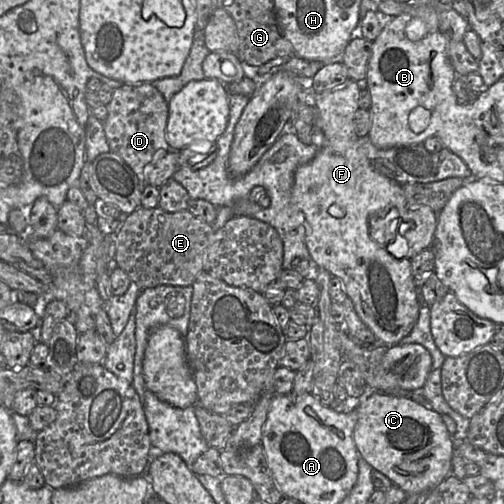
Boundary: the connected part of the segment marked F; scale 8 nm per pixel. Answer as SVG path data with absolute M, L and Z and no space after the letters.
M348 80L334 90L316 94L317 127L324 135L324 144L310 162L296 169L292 200L305 215L305 242L316 266L341 280L343 289L353 302L359 318L380 344L392 346L399 344L400 340L411 332L417 321L420 309L417 287L411 272L410 259L395 258L385 246L377 243L370 235L369 218L393 207L405 209L409 206L402 186L379 173L360 150L353 119L359 109L361 85L362 83Z

